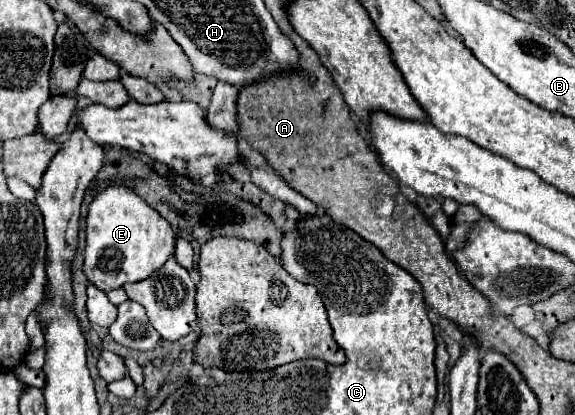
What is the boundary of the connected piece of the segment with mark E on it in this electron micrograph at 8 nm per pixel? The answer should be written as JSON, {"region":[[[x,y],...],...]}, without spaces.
{"region":[[[108,186],[102,190],[88,208],[86,218],[86,252],[84,276],[100,290],[114,290],[126,282],[140,282],[174,252],[176,232],[154,208],[150,208],[132,188]]]}

